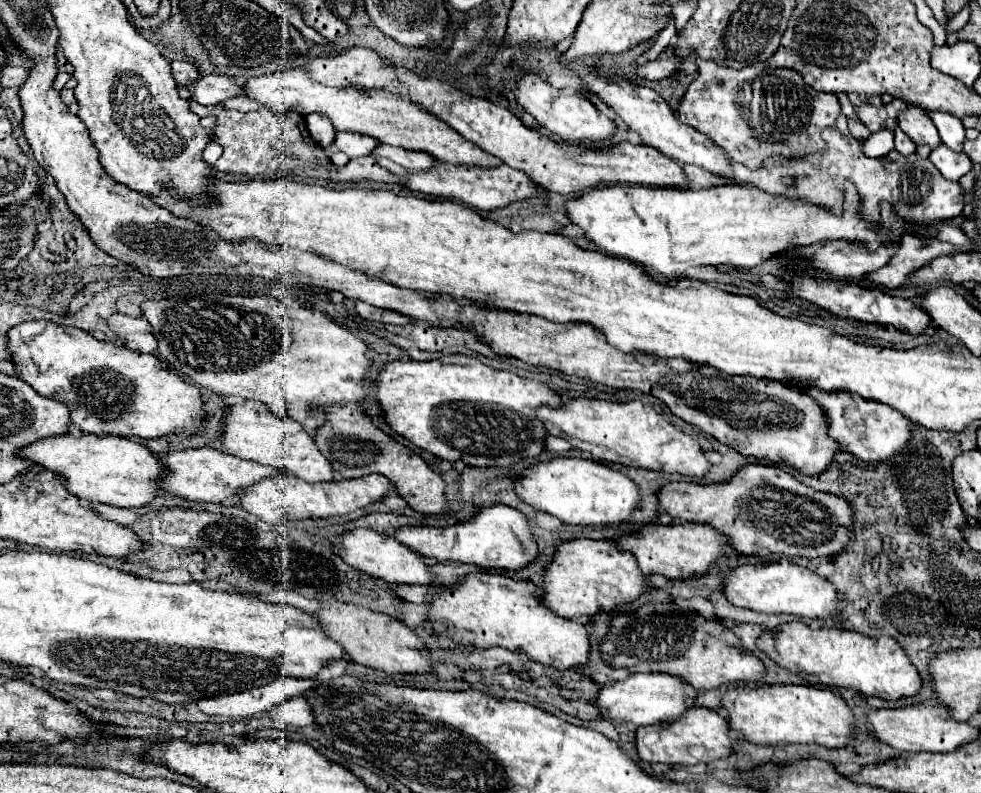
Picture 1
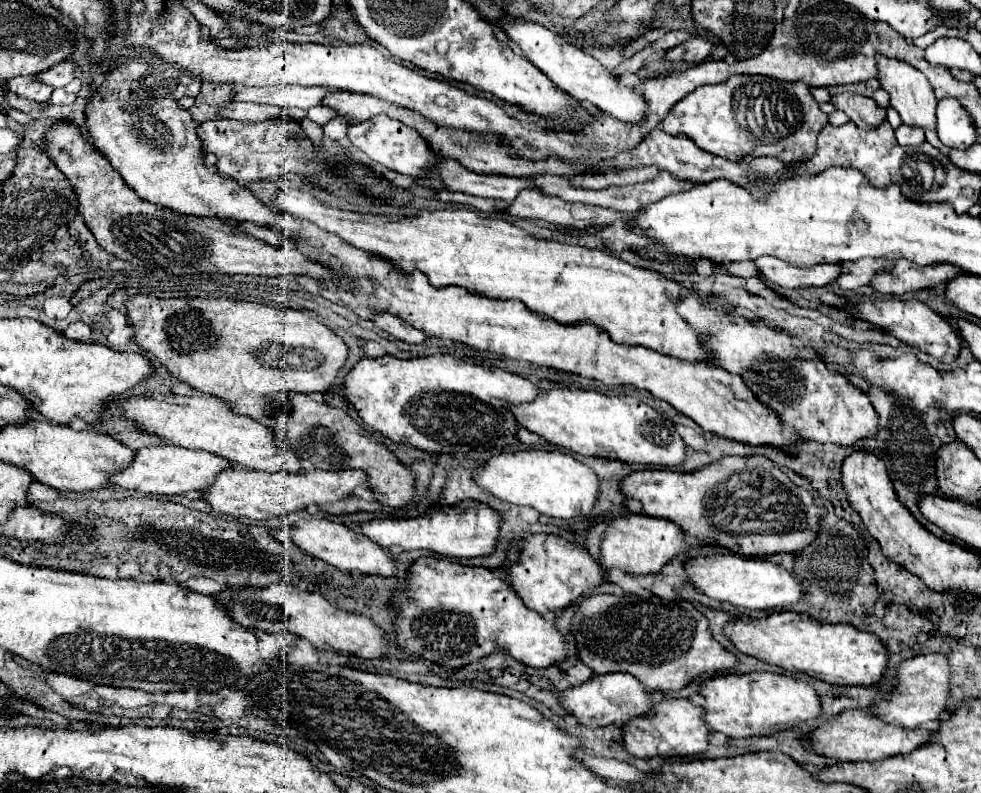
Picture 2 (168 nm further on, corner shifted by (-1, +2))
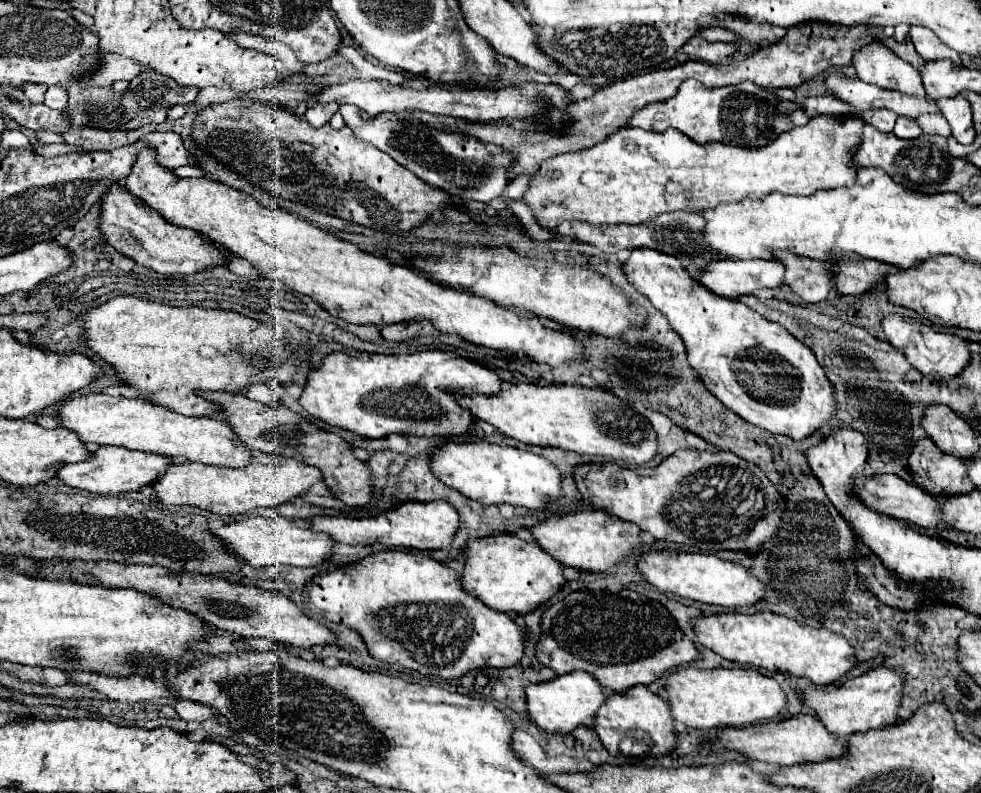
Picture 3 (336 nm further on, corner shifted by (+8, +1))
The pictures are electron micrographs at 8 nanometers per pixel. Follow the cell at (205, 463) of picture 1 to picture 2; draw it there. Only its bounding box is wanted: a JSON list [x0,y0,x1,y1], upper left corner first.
[111,446,229,496]

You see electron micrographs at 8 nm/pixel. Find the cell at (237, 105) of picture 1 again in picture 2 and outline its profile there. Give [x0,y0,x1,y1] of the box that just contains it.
[307,106,337,126]

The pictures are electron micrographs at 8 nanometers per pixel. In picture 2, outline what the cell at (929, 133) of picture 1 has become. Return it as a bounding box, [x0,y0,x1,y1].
[877,54,937,128]

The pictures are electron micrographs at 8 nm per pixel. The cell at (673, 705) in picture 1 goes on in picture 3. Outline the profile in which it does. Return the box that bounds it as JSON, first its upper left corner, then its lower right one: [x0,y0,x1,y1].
[526,671,608,733]

